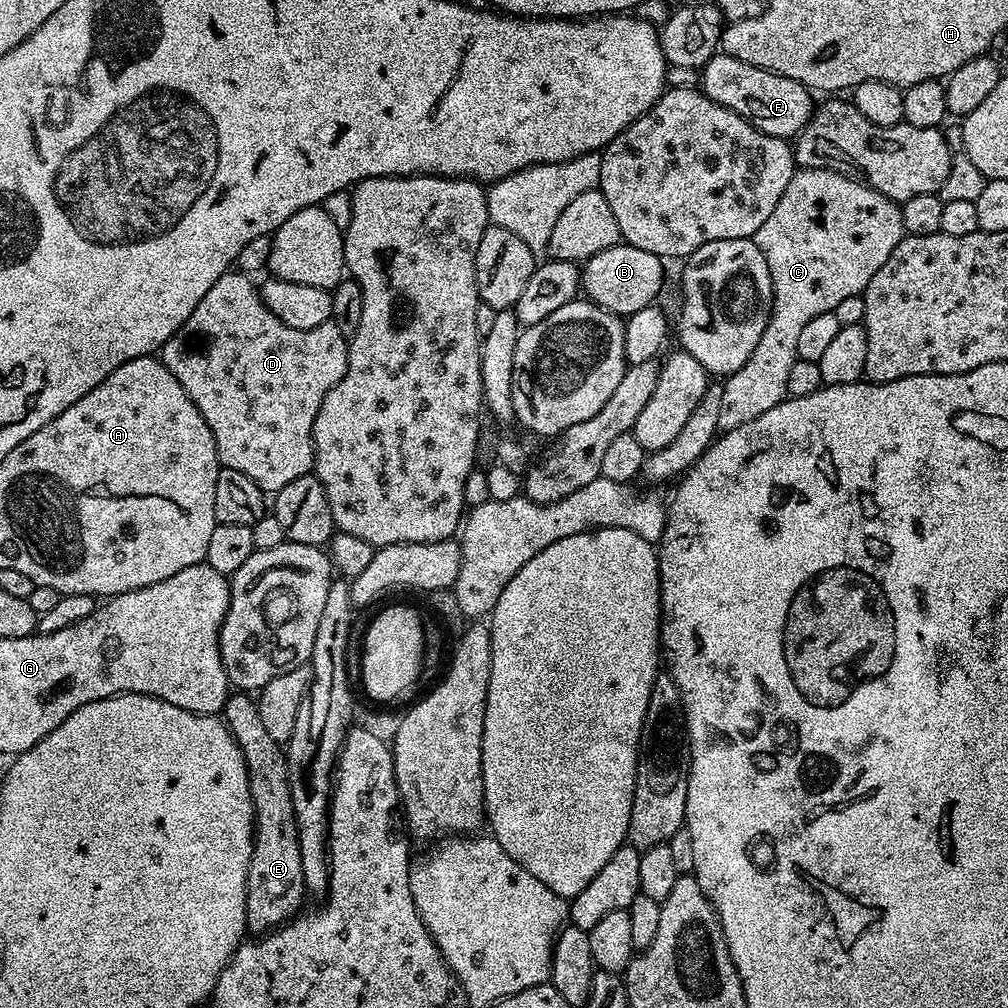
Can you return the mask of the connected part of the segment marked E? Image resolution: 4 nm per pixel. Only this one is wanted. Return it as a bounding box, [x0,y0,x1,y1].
[222,695,306,934]

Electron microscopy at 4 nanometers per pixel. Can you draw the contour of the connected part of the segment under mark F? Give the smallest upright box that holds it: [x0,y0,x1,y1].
[699,56,813,138]

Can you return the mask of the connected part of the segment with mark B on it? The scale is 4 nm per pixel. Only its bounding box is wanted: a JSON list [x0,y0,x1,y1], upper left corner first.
[583,242,665,318]

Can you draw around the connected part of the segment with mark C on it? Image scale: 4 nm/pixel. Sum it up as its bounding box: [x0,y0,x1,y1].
[718,168,906,432]

